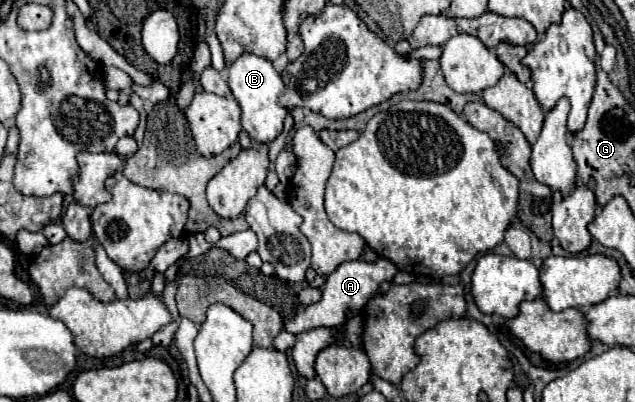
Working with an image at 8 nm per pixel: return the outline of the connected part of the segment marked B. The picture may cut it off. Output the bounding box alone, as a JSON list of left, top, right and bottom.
[228,53,288,143]

